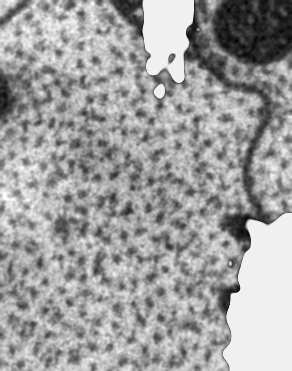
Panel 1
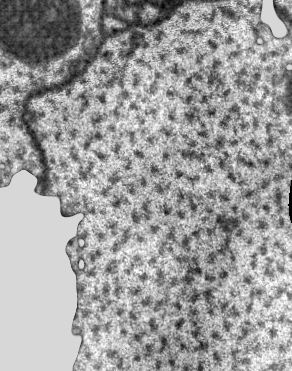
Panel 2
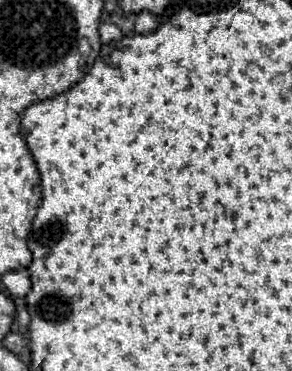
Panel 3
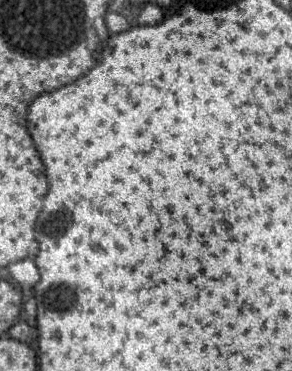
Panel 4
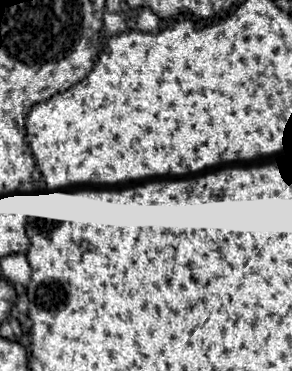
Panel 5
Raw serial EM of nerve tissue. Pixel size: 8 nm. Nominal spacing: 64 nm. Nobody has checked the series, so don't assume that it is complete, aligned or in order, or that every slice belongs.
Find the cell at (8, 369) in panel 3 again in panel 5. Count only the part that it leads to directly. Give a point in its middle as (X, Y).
(1, 367)

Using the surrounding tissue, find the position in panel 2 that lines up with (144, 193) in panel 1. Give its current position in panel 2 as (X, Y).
(147, 193)

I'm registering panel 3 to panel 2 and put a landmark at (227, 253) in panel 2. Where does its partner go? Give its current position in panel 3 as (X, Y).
(232, 244)

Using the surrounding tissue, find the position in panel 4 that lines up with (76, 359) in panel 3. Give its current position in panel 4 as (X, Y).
(71, 368)

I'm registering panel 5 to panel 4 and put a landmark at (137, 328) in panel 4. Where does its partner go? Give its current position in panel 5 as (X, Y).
(128, 334)

